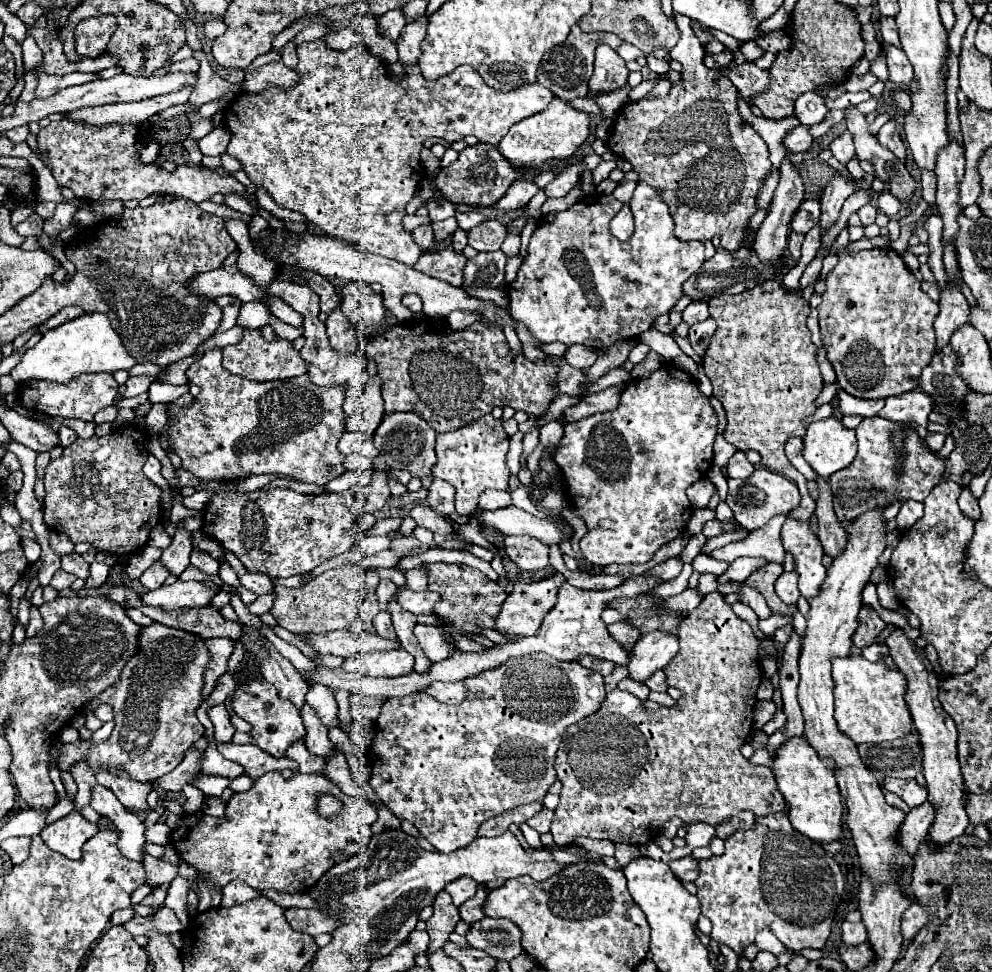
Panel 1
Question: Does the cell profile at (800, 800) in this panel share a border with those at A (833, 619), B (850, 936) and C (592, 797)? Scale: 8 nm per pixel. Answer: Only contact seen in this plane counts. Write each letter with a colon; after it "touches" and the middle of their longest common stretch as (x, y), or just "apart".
A: touches (833, 762)
B: apart
C: touches (778, 788)

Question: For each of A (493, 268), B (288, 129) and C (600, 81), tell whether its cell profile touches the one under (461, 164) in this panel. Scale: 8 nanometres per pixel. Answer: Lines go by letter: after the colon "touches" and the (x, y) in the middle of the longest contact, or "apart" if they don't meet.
A: apart
B: touches (488, 143)
C: apart

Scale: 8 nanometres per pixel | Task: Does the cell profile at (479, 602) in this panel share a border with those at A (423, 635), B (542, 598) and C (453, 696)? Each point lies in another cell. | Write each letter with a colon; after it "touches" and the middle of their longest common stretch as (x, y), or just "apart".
A: touches (445, 636)
B: touches (499, 611)
C: apart

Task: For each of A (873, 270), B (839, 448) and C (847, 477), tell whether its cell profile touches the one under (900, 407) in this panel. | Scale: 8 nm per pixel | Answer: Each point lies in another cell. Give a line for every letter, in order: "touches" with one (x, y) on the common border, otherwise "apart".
A: touches (901, 393)
B: apart
C: touches (905, 424)

